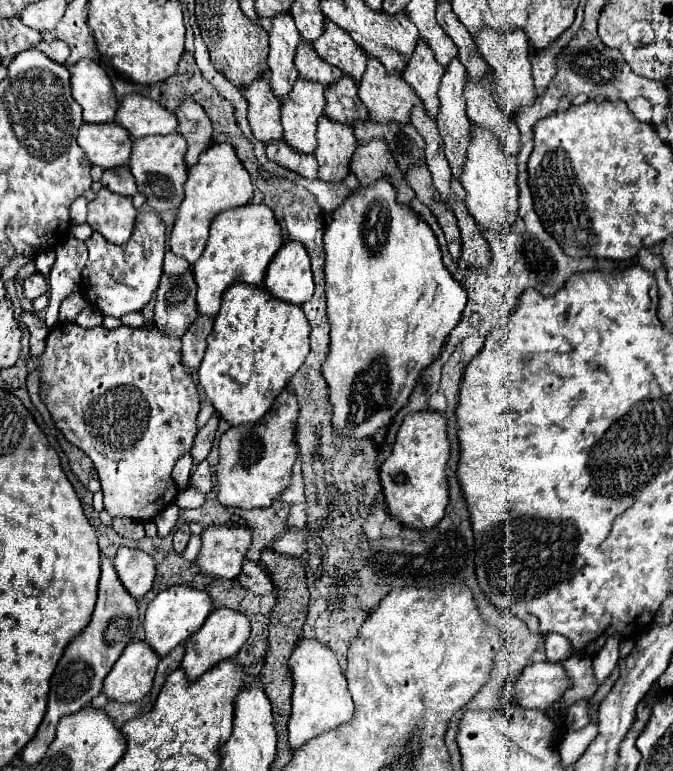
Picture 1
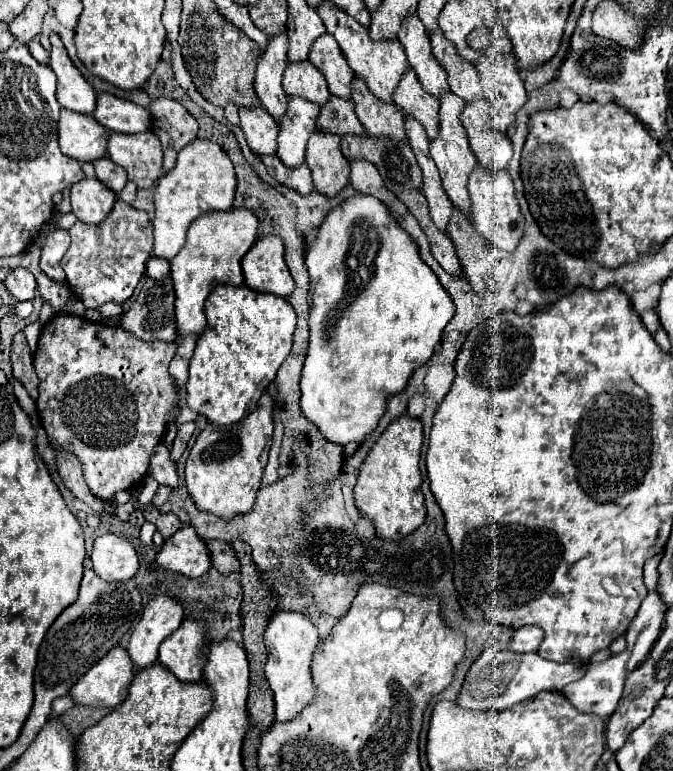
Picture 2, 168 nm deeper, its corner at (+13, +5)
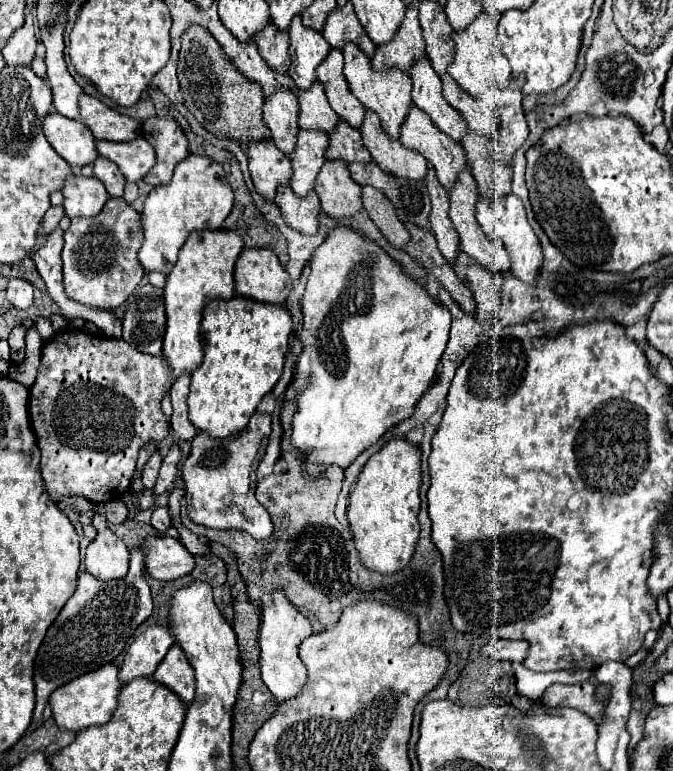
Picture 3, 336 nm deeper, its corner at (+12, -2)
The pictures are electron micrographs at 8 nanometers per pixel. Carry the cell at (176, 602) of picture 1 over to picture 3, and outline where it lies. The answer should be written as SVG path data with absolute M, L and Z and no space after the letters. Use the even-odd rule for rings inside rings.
M148 626L128 648L120 668L120 682L126 684L140 676L150 678L172 644L174 638L168 626Z

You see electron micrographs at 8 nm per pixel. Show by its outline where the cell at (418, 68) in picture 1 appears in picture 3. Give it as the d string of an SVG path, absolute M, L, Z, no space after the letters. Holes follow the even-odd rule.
M412 104L408 118L400 128L400 142L408 148L418 150L434 168L440 184L450 190L456 176L464 168L464 150L460 144L450 142L448 134L444 134L436 124Z

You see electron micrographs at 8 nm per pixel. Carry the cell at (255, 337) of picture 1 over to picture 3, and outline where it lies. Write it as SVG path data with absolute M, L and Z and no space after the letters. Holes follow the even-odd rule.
M242 296L210 300L202 318L204 360L192 372L188 394L192 424L212 438L226 438L244 430L264 394L272 392L282 376L292 330L292 316L284 306Z

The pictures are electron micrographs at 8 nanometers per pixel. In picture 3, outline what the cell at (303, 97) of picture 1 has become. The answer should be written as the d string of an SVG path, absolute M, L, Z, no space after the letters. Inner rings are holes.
M300 130L296 148L290 156L292 160L292 178L290 188L296 196L306 196L314 188L316 174L324 164L324 150L328 146L328 134L322 130Z

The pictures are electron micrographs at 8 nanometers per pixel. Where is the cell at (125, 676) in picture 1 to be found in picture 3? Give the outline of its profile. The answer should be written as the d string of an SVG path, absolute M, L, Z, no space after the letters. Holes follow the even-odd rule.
M108 664L102 666L100 670L94 670L92 674L86 674L84 678L76 678L76 682L70 682L68 686L60 686L60 690L56 690L56 694L52 694L50 698L56 724L60 728L76 730L76 732L96 724L106 724L118 706L118 694L122 690L118 672L120 670L116 664Z

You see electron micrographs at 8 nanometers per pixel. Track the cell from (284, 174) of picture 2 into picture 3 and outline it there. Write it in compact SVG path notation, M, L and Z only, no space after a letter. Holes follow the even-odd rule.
M280 186L276 192L274 202L280 206L286 222L304 232L314 234L318 230L318 216L320 216L320 198L314 190L310 190L304 198L296 198L290 186Z

